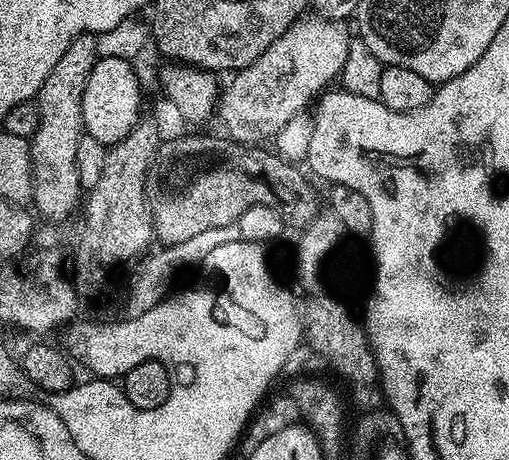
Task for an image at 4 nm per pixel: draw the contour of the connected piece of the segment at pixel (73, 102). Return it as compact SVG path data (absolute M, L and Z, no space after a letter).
M79 33L66 47L62 59L54 71L46 75L39 93L34 98L38 107L38 131L30 138L32 146L32 200L35 212L48 221L60 221L72 212L77 212L82 201L82 190L78 183L78 167L74 154L78 151L78 139L85 136L82 119L82 91L86 91L86 79L94 71L99 58L97 34Z

